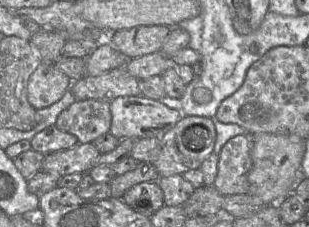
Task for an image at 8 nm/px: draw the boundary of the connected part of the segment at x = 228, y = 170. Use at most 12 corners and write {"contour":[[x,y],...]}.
{"contour":[[252,135],[229,139],[213,186],[248,194]]}

